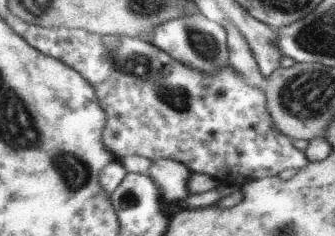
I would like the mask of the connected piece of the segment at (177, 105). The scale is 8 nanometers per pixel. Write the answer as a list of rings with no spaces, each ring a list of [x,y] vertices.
[[[28,24],[22,37],[35,49],[77,70],[92,85],[98,101],[103,101],[103,109],[111,113],[111,125],[107,125],[107,145],[111,145],[110,152],[116,158],[138,154],[151,161],[172,159],[183,163],[190,173],[205,173],[221,184],[239,183],[241,177],[268,178],[278,176],[285,169],[299,171],[309,167],[311,161],[306,153],[274,128],[266,85],[248,86],[234,73],[231,65],[220,68],[211,76],[203,76],[181,65],[149,39],[139,35],[135,38],[101,36],[80,29]]]

